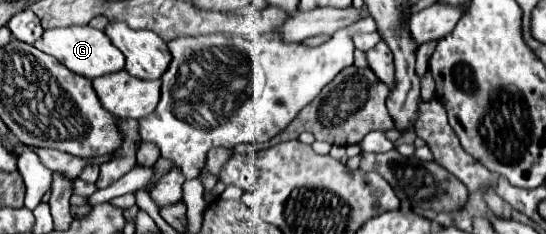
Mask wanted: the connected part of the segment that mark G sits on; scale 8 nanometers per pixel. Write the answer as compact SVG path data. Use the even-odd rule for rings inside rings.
M69 26L69 28L45 30L43 36L39 38L39 42L35 44L35 48L39 48L45 54L55 56L71 72L81 74L81 76L91 78L91 80L97 78L97 76L105 76L109 72L119 72L125 64L123 54L111 44L107 34L97 30L97 28L91 28L91 26Z

